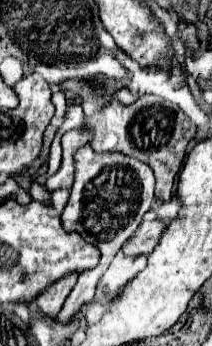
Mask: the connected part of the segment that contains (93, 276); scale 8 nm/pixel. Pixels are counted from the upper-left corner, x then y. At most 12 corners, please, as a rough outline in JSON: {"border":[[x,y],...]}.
{"border":[[75,154],[63,226],[97,246],[57,314],[69,324],[153,204],[149,166]]}

